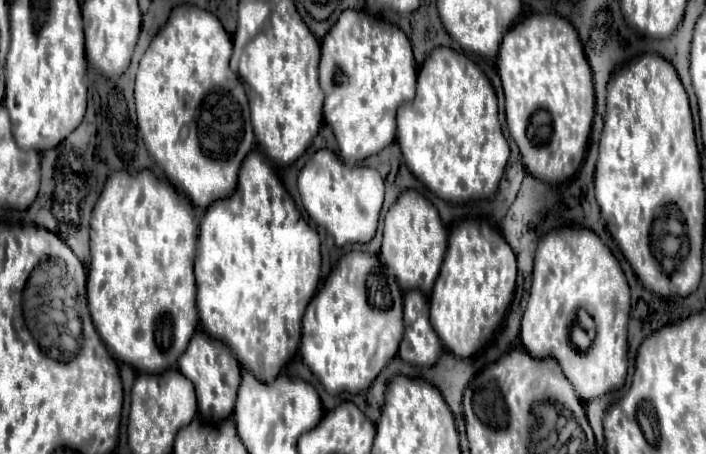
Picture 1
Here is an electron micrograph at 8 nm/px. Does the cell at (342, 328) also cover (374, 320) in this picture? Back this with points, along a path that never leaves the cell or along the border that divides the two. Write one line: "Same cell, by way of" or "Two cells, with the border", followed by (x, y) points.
Same cell, by way of (367, 316)

